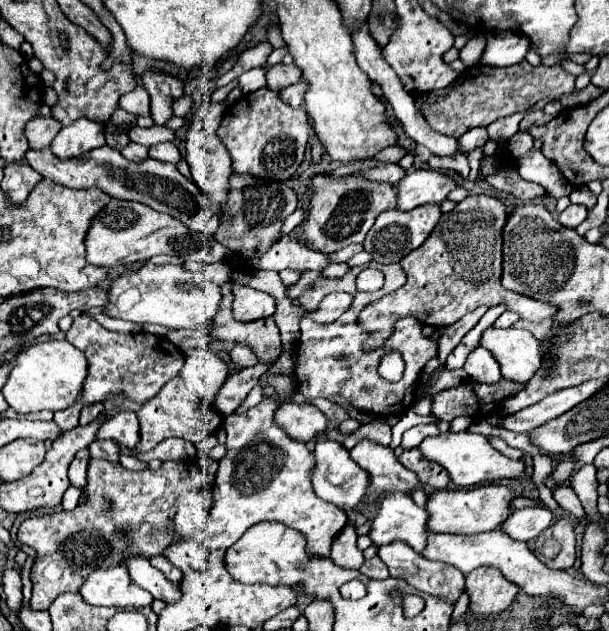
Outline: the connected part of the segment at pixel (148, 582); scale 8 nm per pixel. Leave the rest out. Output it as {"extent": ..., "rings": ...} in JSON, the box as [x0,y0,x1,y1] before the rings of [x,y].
{"extent":[123,556,181,604],"rings":[[[129,556],[127,560],[123,560],[131,580],[135,580],[137,586],[145,588],[147,592],[151,592],[153,598],[165,600],[167,604],[173,604],[179,600],[181,592],[177,584],[171,584],[159,570],[155,570],[147,558],[143,556]]]}

